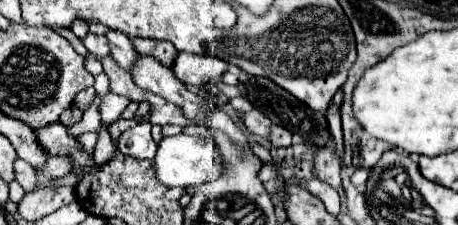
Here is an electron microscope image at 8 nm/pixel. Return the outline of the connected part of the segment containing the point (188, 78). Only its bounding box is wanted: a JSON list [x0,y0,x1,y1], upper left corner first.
[172,53,228,85]

